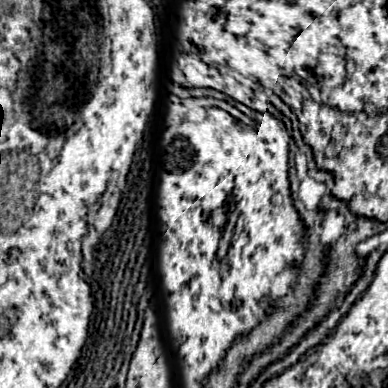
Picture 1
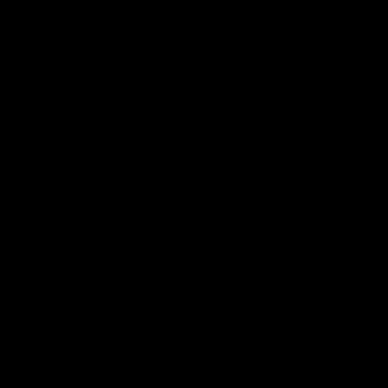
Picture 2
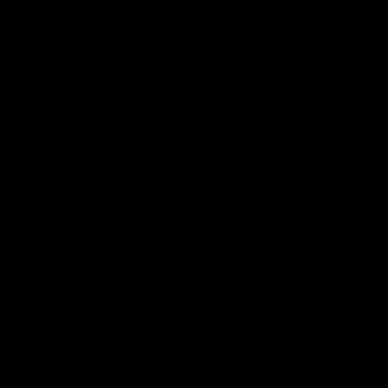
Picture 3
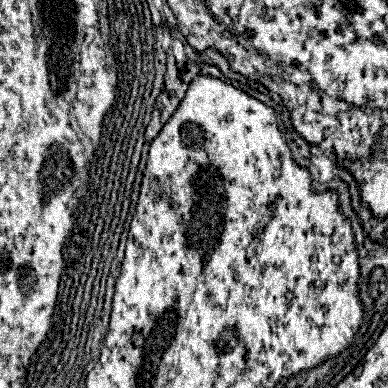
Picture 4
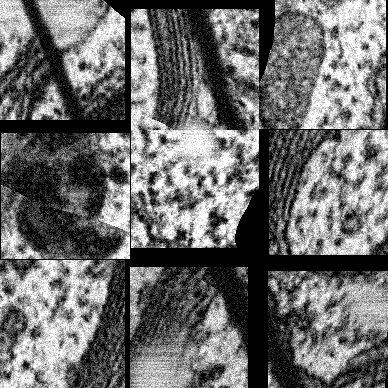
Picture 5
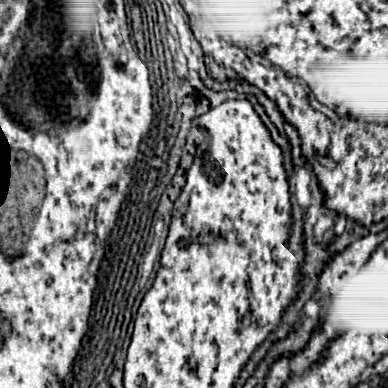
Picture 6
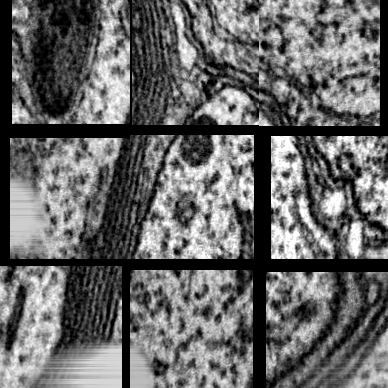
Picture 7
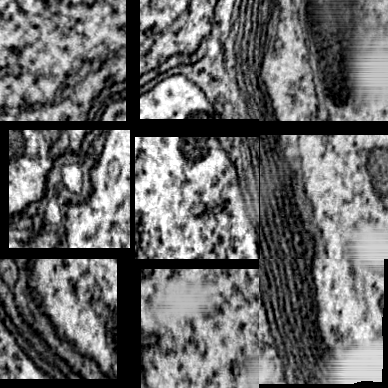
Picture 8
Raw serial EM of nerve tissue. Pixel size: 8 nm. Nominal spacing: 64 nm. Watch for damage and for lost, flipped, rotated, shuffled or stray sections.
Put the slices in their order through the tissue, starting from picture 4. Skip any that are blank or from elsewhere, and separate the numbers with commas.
4, 8, 7, 1, 6, 5

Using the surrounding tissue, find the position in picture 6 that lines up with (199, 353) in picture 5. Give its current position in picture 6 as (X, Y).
(188, 225)

